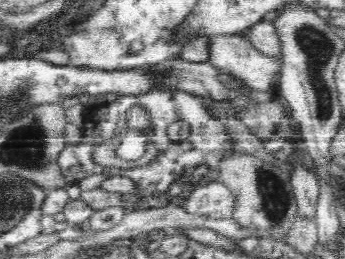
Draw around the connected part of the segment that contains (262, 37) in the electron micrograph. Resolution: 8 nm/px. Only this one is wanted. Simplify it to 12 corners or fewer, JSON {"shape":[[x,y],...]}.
{"shape":[[274,21],[239,31],[262,55],[283,66],[282,41]]}

